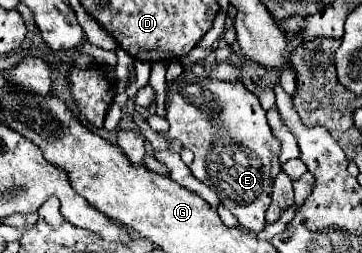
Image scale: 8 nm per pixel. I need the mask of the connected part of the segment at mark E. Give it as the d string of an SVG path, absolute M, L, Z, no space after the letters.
M185 70L179 78L175 78L165 88L167 100L167 120L169 120L169 149L180 152L182 147L189 148L195 154L189 170L193 176L205 186L213 188L219 200L237 216L239 224L259 234L265 226L265 212L271 204L271 188L273 180L279 174L279 144L273 138L271 128L265 118L265 110L259 104L259 98L251 94L241 82L217 82L217 80L201 80L191 70Z

